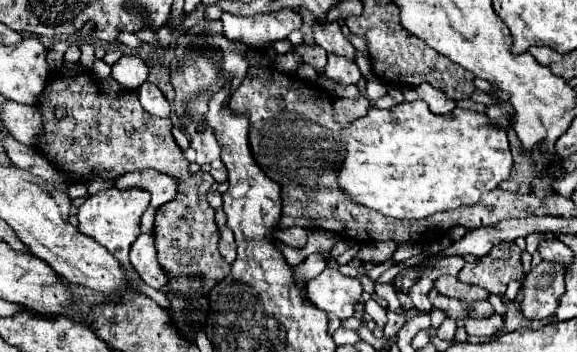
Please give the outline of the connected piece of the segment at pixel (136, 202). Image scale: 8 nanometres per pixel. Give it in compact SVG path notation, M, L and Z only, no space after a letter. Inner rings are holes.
M111 187L107 191L99 191L97 195L87 197L87 201L79 207L79 231L87 237L93 237L103 247L107 247L125 267L127 277L135 285L135 289L145 293L161 308L170 312L172 307L168 298L162 292L145 285L129 261L129 249L135 243L135 239L139 237L139 219L143 215L143 211L149 207L149 199L151 199L151 195L143 189L119 191L119 189Z

